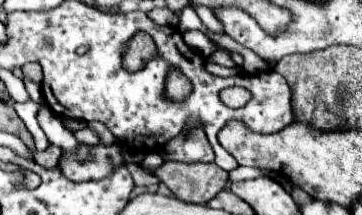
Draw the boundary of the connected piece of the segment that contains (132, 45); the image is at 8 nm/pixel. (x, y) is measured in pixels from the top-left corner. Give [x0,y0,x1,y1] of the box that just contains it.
[123,32,157,72]

